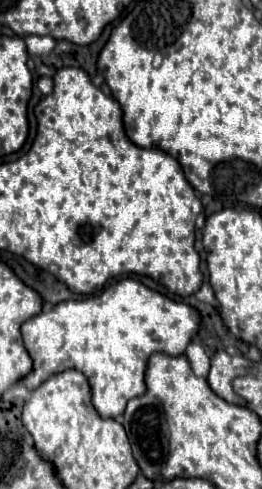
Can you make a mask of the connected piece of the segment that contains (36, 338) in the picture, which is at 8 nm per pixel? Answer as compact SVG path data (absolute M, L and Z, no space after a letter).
M122 279L98 297L58 303L52 311L40 313L22 325L26 351L34 359L34 371L24 381L34 389L56 371L80 365L76 369L90 381L92 401L100 417L118 417L130 399L146 393L144 373L150 355L182 355L198 333L200 319L194 307L172 301L140 281Z

